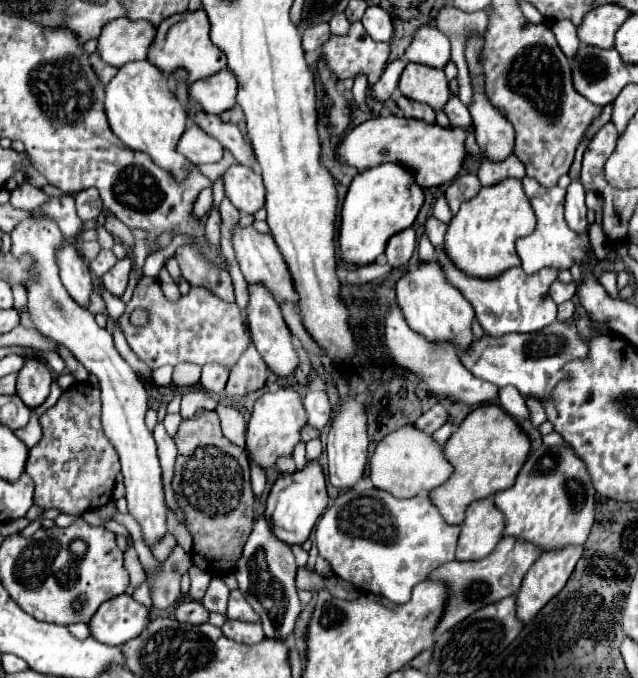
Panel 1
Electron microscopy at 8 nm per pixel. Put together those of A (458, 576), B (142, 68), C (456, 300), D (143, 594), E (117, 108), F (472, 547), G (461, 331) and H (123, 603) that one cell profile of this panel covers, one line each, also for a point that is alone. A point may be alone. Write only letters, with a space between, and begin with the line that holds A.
A
B E
C G
D
F
H

